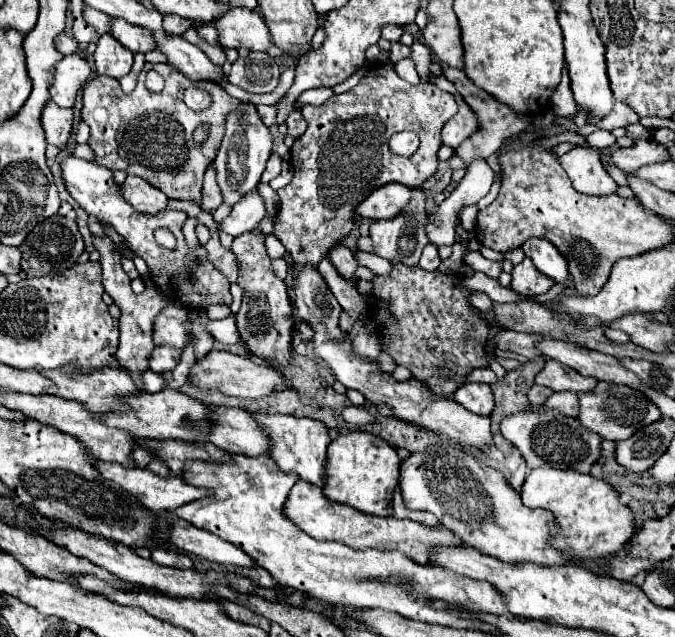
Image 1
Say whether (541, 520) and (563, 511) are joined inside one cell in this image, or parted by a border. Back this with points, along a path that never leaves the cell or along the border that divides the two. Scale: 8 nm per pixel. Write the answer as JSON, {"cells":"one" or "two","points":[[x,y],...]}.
{"cells":"two","points":[[520,492],[524,505],[551,511],[556,520],[555,527]]}

